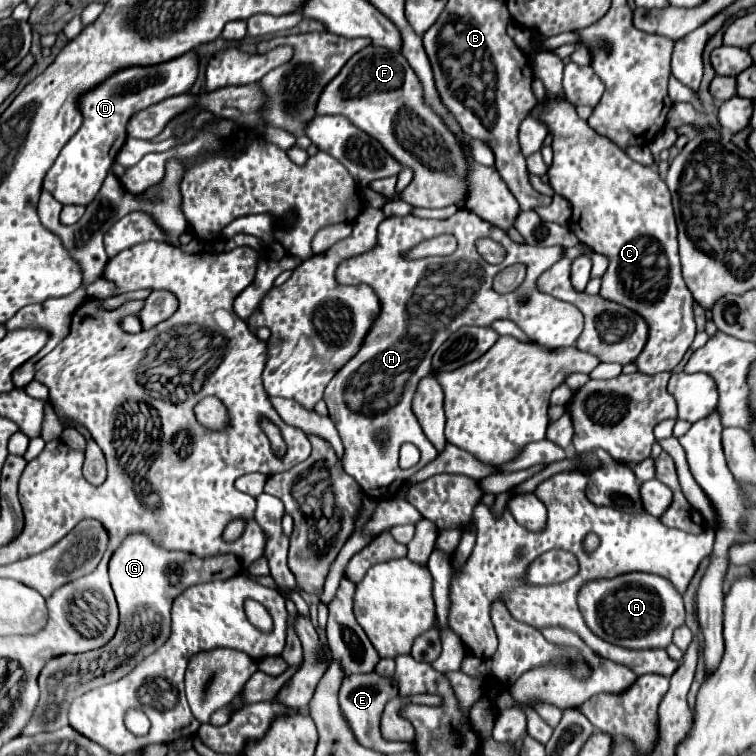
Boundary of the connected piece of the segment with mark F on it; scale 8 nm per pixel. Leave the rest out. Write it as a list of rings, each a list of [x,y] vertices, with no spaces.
[[[373,44],[359,50],[323,90],[317,114],[349,118],[359,130],[377,138],[403,166],[413,168],[413,182],[397,198],[417,208],[443,208],[465,200],[463,178],[467,162],[459,150],[459,142],[441,118],[423,104],[421,84],[401,52]]]

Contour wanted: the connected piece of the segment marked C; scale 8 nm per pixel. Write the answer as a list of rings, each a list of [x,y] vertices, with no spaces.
[[[547,100],[545,110],[539,112],[539,118],[549,126],[553,134],[553,164],[549,166],[549,184],[555,194],[571,202],[573,214],[569,228],[575,232],[581,244],[587,248],[609,256],[609,268],[603,274],[601,296],[625,304],[627,308],[639,312],[649,324],[649,340],[635,360],[637,368],[643,374],[671,372],[691,348],[695,338],[695,320],[693,320],[693,296],[687,290],[681,276],[681,258],[677,250],[677,224],[675,212],[671,206],[671,194],[655,168],[633,162],[615,142],[595,134],[591,126],[581,120],[575,112],[575,106],[561,100]]]

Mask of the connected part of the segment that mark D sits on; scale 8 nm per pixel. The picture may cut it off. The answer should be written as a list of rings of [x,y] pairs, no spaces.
[[[191,50],[191,54],[183,54],[171,62],[161,62],[159,66],[127,66],[127,70],[117,70],[99,86],[81,94],[77,104],[83,114],[83,124],[63,146],[55,164],[45,174],[43,190],[55,196],[61,204],[89,204],[109,174],[119,148],[125,144],[129,118],[169,96],[187,94],[195,84],[197,74],[199,56]]]

